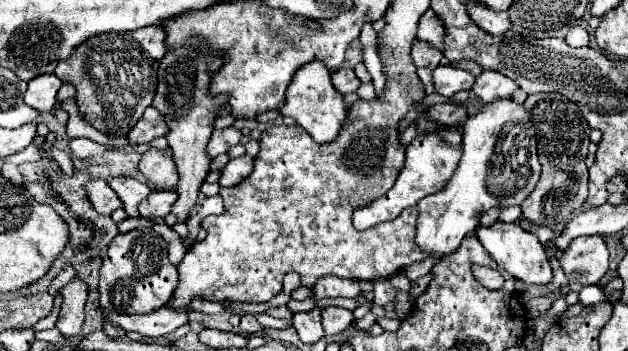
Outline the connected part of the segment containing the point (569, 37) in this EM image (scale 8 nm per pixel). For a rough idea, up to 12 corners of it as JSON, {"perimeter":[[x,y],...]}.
{"perimeter":[[575,26],[565,41],[573,48],[589,46],[586,29]]}

